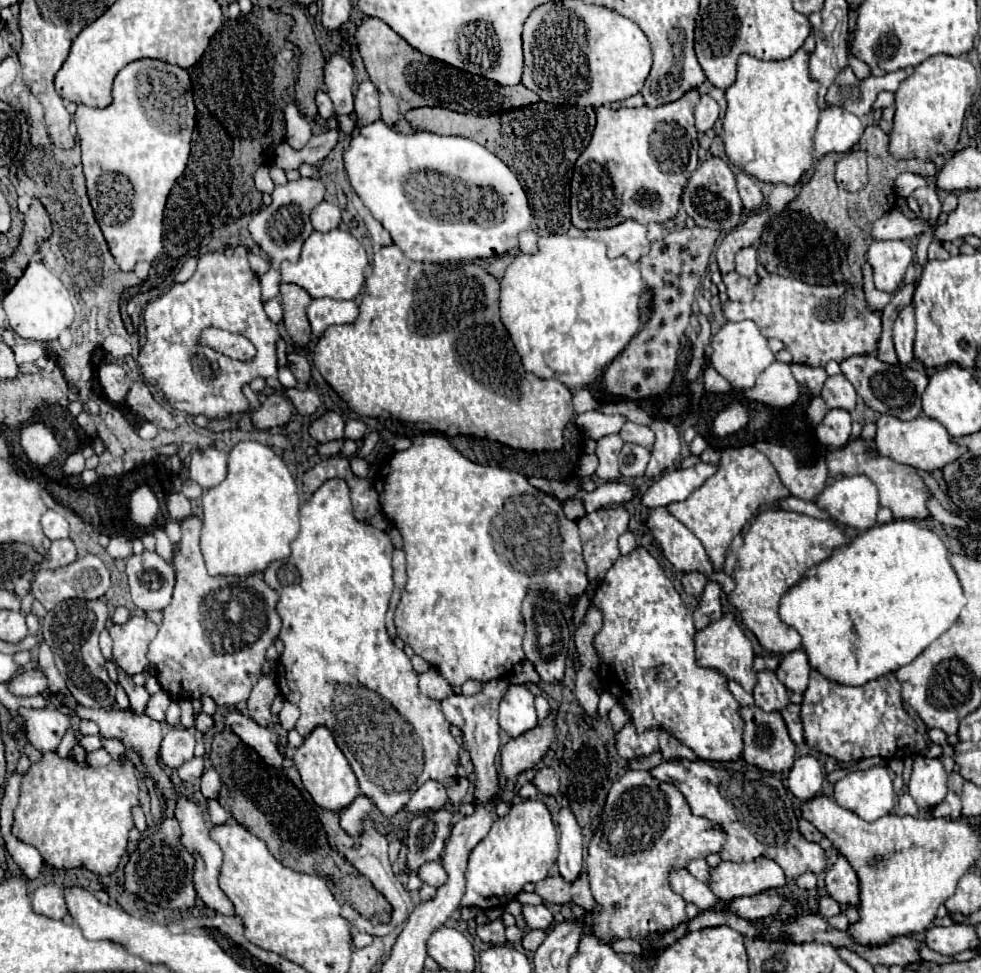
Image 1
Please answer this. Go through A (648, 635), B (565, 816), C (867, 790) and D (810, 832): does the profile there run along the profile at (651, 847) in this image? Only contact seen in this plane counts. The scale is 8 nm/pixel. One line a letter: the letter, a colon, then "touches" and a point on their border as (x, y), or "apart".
A: apart
B: touches (584, 859)
C: apart
D: apart

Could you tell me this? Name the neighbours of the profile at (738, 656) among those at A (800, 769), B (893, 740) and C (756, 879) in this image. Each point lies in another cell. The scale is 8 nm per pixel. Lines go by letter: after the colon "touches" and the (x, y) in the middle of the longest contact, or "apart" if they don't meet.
A: apart
B: apart
C: apart

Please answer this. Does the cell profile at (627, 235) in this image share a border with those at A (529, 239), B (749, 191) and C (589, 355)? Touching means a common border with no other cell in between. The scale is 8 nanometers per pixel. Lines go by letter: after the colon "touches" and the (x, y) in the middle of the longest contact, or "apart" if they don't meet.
A: apart
B: apart
C: touches (605, 249)

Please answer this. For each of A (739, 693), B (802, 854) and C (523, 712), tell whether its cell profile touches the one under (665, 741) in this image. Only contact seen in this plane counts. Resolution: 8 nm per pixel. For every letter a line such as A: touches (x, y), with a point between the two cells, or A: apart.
A: apart
B: touches (680, 759)
C: apart

